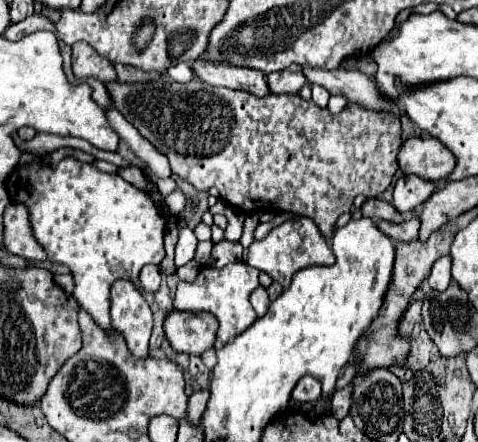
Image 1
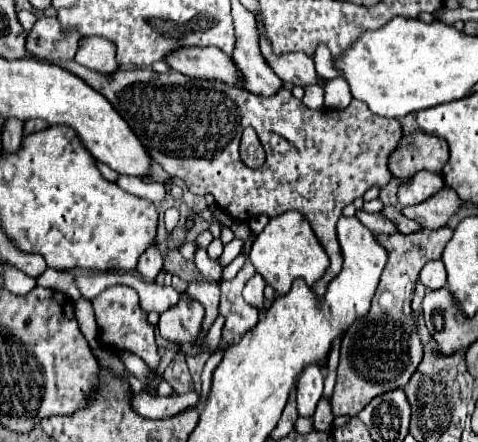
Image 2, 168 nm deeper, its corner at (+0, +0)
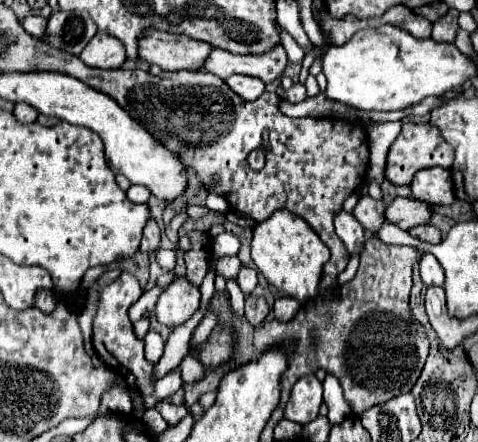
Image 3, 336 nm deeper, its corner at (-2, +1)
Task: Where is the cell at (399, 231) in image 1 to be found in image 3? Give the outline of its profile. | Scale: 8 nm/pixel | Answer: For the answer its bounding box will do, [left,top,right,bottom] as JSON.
[353,195,385,233]

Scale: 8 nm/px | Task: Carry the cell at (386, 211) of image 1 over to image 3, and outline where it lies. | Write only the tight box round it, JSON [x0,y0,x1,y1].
[409,225,441,243]

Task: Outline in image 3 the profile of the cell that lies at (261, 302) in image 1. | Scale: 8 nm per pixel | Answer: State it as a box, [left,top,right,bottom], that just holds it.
[237,267,257,295]

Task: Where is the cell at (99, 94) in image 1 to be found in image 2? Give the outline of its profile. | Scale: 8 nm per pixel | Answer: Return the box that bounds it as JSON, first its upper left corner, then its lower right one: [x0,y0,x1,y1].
[27,18,81,60]

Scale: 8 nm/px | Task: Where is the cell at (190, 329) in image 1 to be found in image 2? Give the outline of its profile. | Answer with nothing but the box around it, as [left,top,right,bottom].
[157,294,203,344]

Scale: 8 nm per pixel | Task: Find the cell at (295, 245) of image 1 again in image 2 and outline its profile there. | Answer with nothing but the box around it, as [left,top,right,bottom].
[249,212,329,294]

